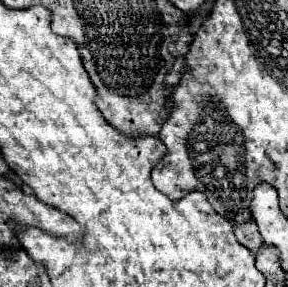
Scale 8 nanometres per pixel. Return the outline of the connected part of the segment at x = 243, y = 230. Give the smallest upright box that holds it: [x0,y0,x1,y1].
[235,221,263,255]

